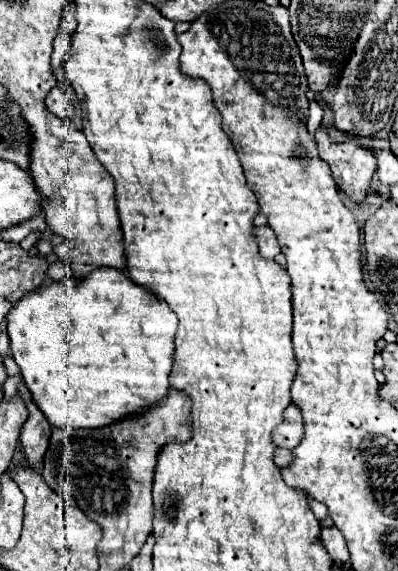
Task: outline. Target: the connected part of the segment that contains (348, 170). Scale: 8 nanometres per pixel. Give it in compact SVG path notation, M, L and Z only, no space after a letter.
M332 112L324 114L324 126L314 134L318 156L324 160L330 170L332 178L336 180L338 188L356 204L360 204L370 188L370 180L376 170L376 160L370 150L358 148L352 140L342 144L332 144L328 138L326 128L332 128Z

